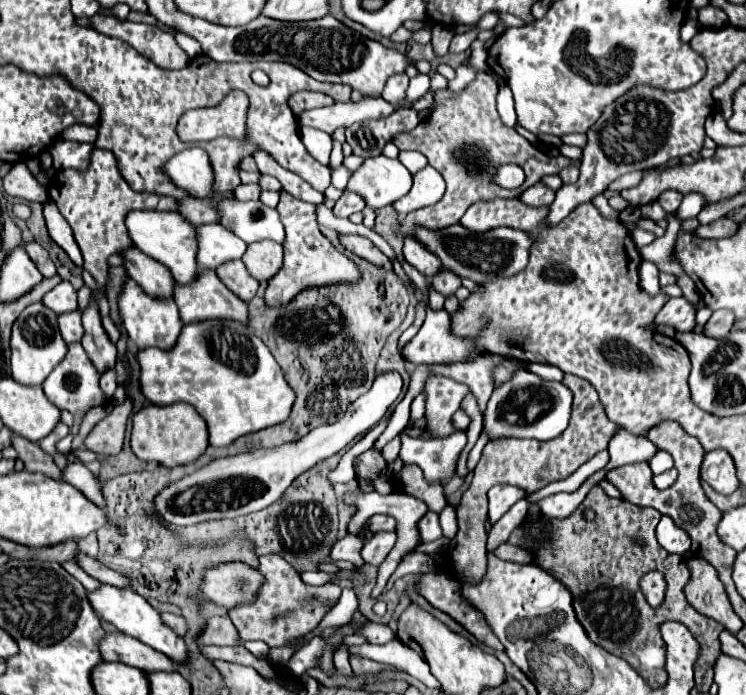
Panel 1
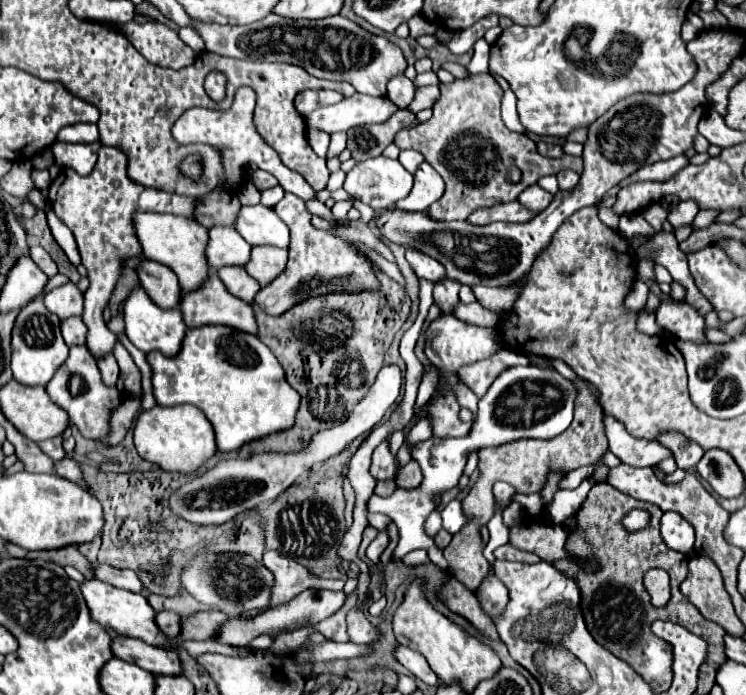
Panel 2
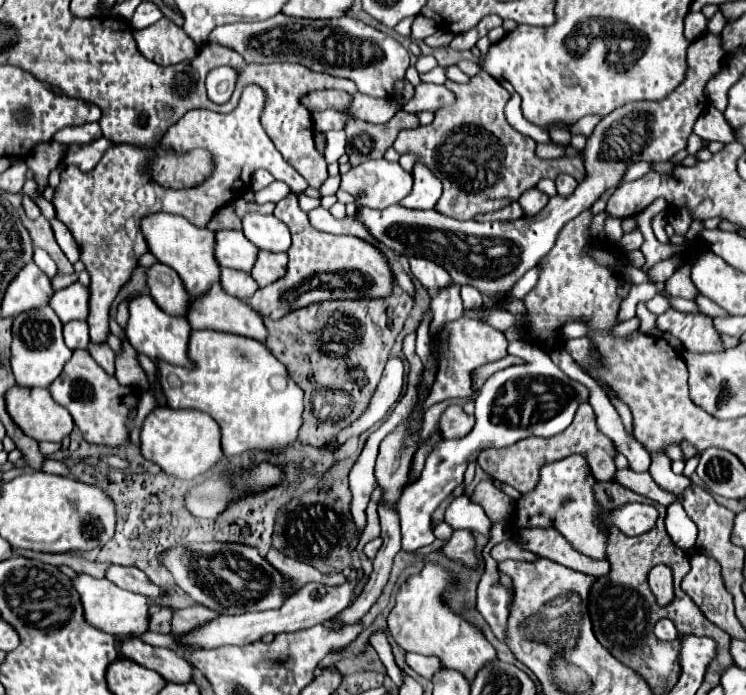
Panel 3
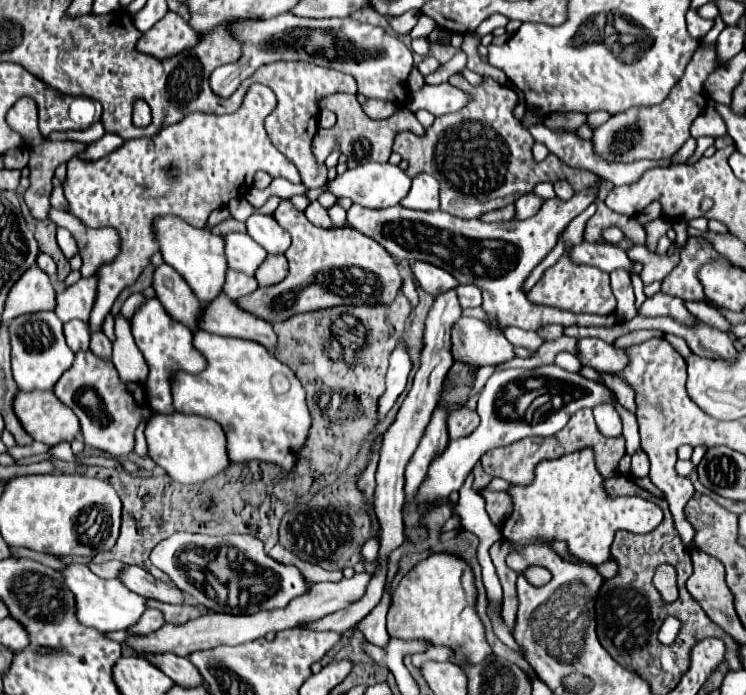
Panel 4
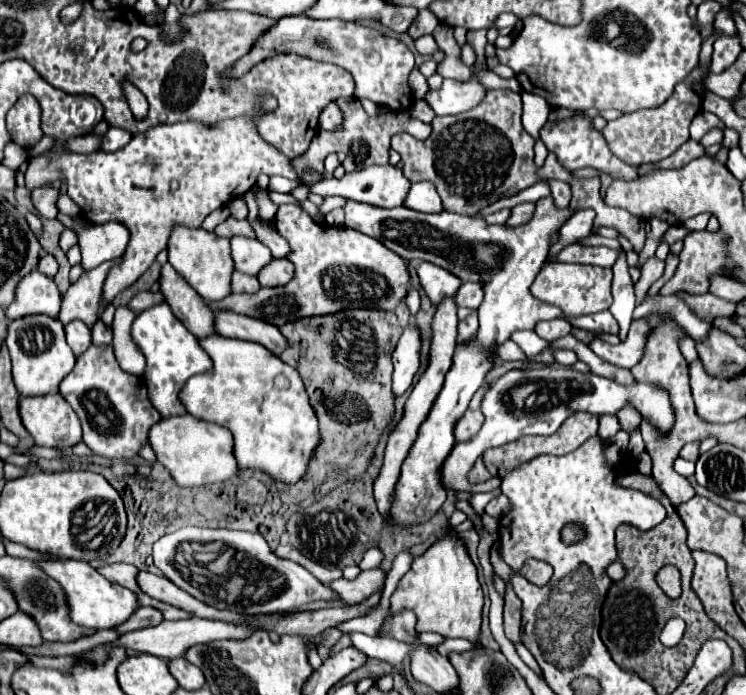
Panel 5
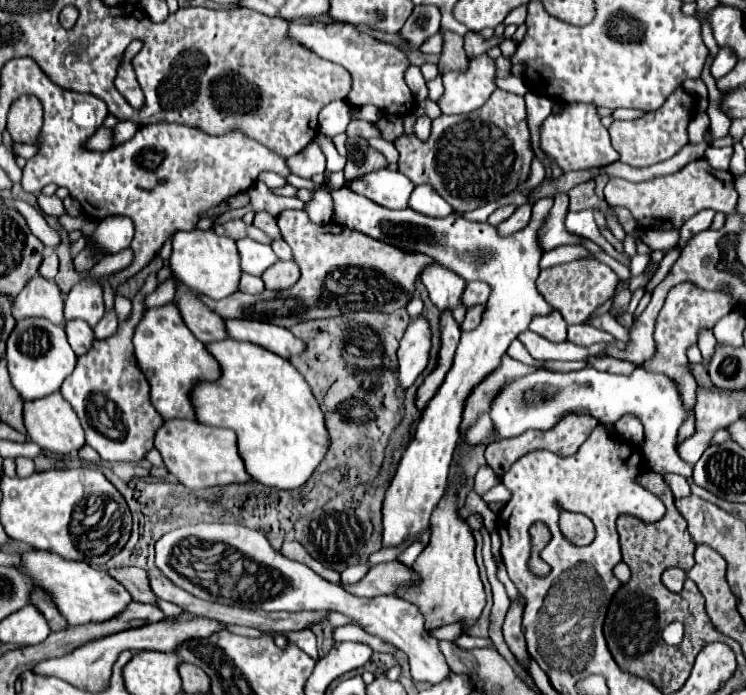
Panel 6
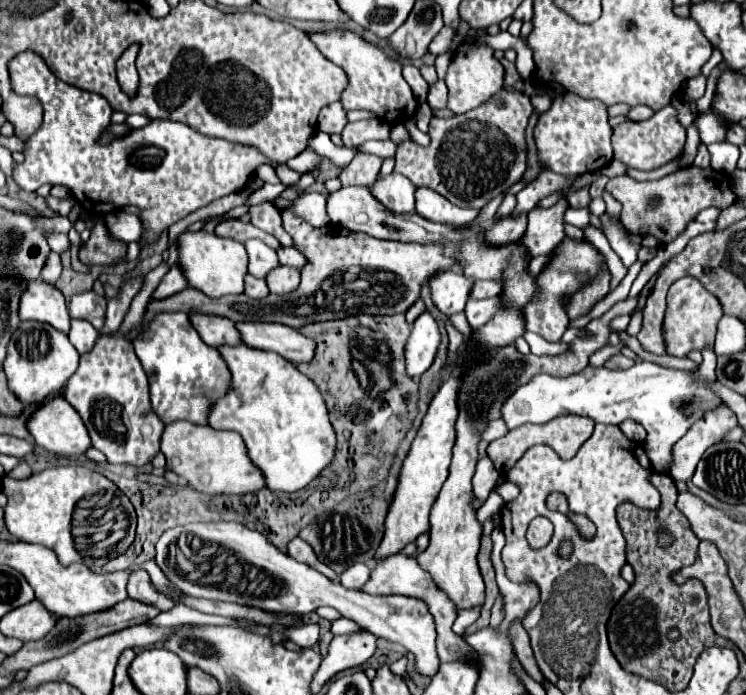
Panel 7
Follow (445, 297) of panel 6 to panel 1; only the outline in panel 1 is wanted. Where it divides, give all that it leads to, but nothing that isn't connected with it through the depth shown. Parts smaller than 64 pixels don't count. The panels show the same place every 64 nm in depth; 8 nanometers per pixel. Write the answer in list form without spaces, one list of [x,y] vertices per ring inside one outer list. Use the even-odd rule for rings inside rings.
[[[404,234],[402,254],[424,276],[434,276],[442,268],[440,258],[436,254],[432,254],[420,240],[416,240],[410,234]]]

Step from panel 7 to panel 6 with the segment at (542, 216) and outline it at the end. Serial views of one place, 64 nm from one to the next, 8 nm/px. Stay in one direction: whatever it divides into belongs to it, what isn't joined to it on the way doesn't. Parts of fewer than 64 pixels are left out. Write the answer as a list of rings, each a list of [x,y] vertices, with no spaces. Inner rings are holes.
[[[566,192],[554,194],[554,206],[550,210],[550,216],[548,216],[544,228],[540,230],[540,246],[544,250],[552,250],[562,244],[580,244],[582,242],[582,238],[576,238],[566,232],[566,228],[564,228],[566,212],[568,212],[568,194]]]

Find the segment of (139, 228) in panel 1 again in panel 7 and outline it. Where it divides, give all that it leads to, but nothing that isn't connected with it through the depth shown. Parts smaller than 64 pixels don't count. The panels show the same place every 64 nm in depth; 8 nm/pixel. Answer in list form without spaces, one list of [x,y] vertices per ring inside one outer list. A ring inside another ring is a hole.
[[[182,232],[178,236],[178,266],[184,272],[188,286],[202,290],[206,296],[220,298],[226,294],[244,292],[244,276],[248,272],[244,246],[232,238],[220,238],[210,232]]]

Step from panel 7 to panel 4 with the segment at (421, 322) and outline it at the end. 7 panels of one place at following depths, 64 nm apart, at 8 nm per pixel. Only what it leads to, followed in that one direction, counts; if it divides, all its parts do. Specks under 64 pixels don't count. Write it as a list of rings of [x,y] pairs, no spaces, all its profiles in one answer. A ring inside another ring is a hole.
[[[398,344],[398,348],[390,356],[390,366],[386,372],[386,390],[378,398],[378,416],[386,416],[388,410],[394,406],[396,398],[404,392],[410,368],[412,368],[410,354],[402,344]]]

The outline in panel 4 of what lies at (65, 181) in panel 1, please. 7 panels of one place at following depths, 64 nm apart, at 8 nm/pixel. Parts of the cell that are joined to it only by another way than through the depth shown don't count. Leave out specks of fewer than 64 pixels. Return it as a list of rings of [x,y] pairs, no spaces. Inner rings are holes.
[[[252,84],[240,110],[234,114],[214,116],[192,112],[154,138],[124,142],[98,162],[68,162],[64,182],[68,214],[76,216],[88,228],[110,226],[120,236],[120,254],[96,270],[98,288],[88,320],[92,332],[102,330],[104,318],[118,294],[136,282],[144,266],[148,266],[150,256],[158,252],[152,232],[154,218],[174,214],[194,228],[206,228],[210,212],[224,208],[232,198],[244,196],[258,170],[268,172],[272,178],[286,178],[294,184],[302,182],[296,166],[274,148],[264,130],[264,118],[272,108],[276,108],[272,90],[264,84]],[[168,166],[172,166],[172,172],[166,172]]]

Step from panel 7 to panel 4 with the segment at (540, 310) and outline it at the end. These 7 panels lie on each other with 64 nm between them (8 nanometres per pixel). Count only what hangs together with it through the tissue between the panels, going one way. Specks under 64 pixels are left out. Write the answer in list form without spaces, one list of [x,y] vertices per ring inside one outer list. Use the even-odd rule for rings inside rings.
[[[548,324],[548,326],[544,326],[544,328],[540,328],[538,330],[538,334],[544,338],[544,340],[556,340],[556,338],[560,338],[562,336],[562,326],[556,326],[556,324]]]

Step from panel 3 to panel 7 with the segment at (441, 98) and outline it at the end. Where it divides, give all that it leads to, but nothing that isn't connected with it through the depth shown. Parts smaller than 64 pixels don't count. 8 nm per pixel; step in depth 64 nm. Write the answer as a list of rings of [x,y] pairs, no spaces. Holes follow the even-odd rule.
[[[462,44],[456,52],[456,58],[452,60],[448,74],[446,74],[446,86],[448,86],[448,108],[454,114],[466,114],[480,104],[484,104],[490,96],[502,90],[504,86],[504,68],[494,58],[492,48],[478,46],[478,44]]]

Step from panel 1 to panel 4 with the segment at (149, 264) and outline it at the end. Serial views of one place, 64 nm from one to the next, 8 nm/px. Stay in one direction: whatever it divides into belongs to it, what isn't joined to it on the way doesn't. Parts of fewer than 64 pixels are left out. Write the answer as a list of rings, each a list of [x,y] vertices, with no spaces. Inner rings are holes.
[[[160,264],[154,270],[152,288],[156,298],[164,306],[164,310],[178,322],[190,326],[190,330],[198,330],[196,322],[202,312],[202,304],[192,296],[192,290],[184,282],[180,274],[168,264]]]

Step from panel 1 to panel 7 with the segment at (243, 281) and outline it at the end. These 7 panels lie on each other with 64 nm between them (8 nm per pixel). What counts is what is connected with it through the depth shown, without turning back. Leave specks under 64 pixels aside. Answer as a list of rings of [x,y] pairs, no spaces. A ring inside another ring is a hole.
[[[246,274],[246,278],[244,278],[244,294],[254,296],[254,298],[264,298],[264,296],[268,296],[266,282],[260,280],[260,278],[254,278],[254,276],[250,276],[250,274]]]

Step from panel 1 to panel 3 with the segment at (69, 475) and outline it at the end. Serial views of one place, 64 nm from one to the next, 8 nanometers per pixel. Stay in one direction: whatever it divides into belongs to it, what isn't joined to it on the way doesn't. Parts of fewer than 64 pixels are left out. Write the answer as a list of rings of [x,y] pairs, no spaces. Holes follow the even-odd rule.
[[[48,460],[44,462],[42,466],[42,471],[50,474],[68,474],[68,466],[60,460]]]

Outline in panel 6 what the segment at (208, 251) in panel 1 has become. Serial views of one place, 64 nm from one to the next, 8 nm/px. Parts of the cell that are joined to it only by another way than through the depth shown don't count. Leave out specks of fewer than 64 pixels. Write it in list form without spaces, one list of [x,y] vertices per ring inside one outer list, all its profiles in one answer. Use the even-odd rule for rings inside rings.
[[[252,238],[236,240],[236,248],[238,248],[242,272],[248,272],[252,276],[262,276],[262,272],[276,262],[276,254],[272,252],[272,248]]]

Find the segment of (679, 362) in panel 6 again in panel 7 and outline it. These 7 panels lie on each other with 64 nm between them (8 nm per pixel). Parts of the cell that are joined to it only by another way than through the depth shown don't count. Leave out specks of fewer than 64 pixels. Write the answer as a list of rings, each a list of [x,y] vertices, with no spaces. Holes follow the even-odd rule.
[[[686,276],[680,282],[674,282],[668,290],[668,304],[666,314],[662,322],[662,336],[668,356],[684,358],[690,350],[702,350],[704,346],[710,346],[710,340],[714,340],[716,324],[720,322],[724,310],[716,296],[712,296],[698,280],[692,280],[692,276]]]

